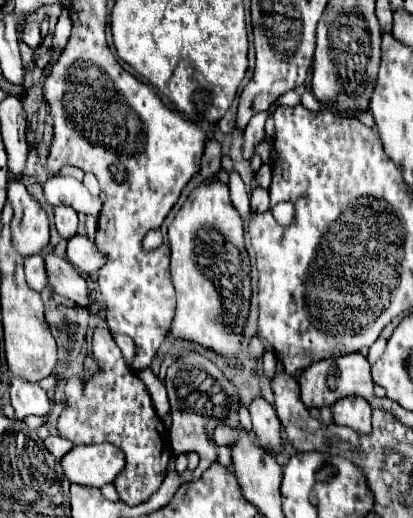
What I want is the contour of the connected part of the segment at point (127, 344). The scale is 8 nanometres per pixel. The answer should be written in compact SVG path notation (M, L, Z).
M113 334L113 338L115 338L117 346L121 348L125 362L127 362L127 364L131 364L131 362L133 362L133 358L135 358L135 344L133 344L133 340L131 340L129 336L123 336L123 334Z

